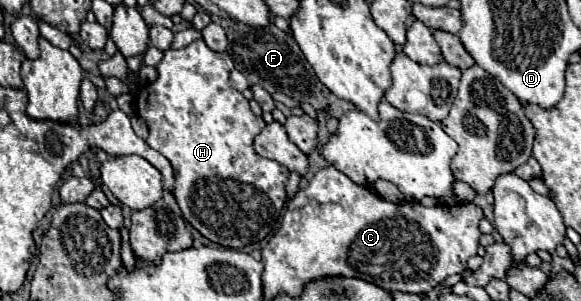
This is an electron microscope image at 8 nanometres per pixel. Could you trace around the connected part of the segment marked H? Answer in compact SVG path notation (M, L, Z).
M196 40L180 50L166 50L162 62L156 66L158 78L150 86L142 88L136 96L136 114L148 122L148 144L164 154L176 176L174 198L184 214L184 218L210 242L216 242L226 248L244 248L248 244L264 240L284 204L286 204L286 180L288 168L262 158L254 150L254 136L262 132L266 122L252 114L248 100L230 86L228 76L234 68L234 62L228 54L218 54L210 50L202 40Z

